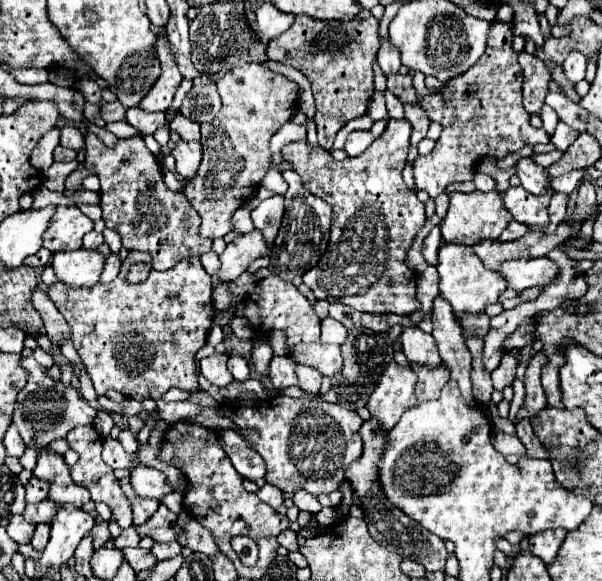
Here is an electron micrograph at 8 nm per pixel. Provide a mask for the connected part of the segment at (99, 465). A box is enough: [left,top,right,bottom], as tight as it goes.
[66,425,132,529]

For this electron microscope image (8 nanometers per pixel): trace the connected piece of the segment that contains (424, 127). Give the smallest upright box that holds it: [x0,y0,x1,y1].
[404,105,430,147]

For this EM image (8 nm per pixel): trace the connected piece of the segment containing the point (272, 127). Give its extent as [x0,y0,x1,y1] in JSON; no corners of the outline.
[184,63,298,239]

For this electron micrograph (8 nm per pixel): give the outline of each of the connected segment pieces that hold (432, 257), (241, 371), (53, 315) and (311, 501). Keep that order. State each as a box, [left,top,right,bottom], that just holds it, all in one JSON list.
[[422,225,442,265],[228,355,250,381],[32,289,70,345],[294,491,322,515]]

